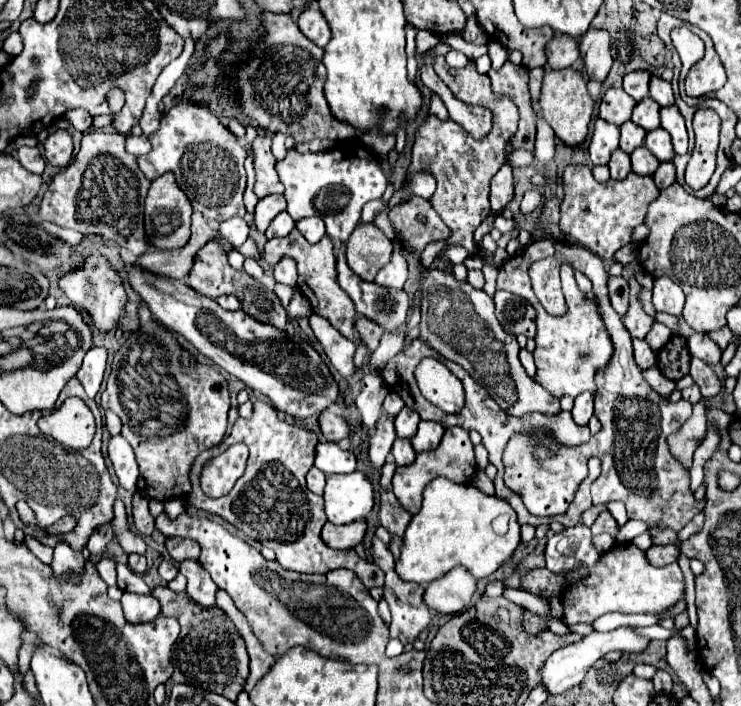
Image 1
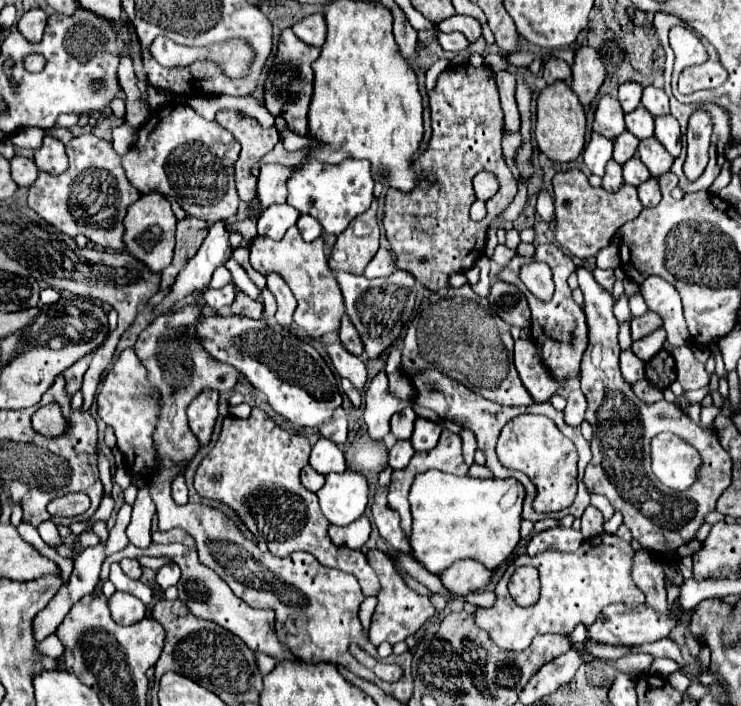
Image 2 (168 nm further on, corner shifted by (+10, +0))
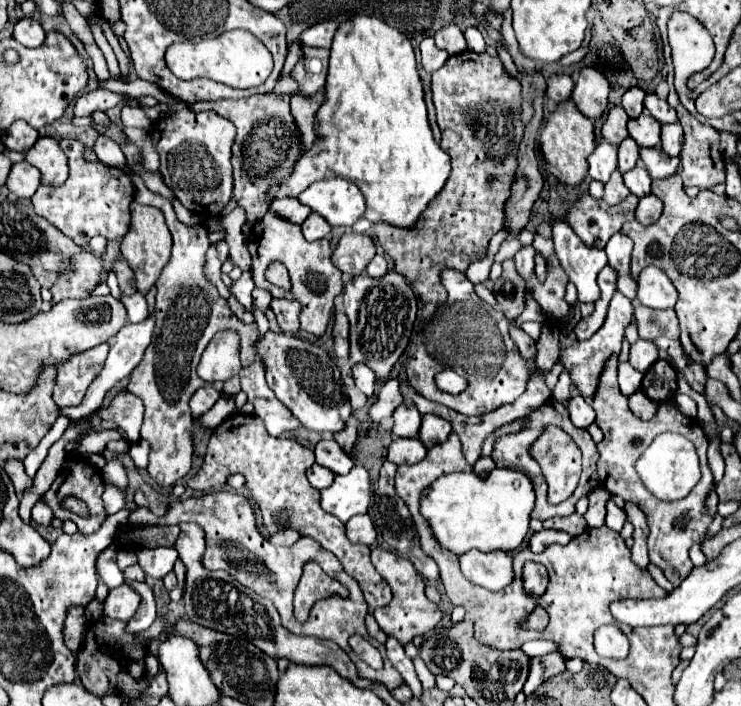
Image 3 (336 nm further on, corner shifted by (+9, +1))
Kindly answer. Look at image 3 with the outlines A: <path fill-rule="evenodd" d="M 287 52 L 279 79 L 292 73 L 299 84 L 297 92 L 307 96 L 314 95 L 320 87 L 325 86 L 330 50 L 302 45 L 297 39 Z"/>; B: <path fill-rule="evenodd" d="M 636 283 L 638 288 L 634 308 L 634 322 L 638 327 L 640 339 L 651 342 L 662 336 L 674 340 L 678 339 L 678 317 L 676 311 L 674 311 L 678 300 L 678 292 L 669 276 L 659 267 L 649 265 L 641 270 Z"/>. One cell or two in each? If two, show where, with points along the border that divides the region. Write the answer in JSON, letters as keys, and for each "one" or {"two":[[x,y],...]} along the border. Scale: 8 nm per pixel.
{"A":{"two":[[302,45],[302,56],[295,63],[292,72]]},"B":{"two":[[635,305],[640,303],[650,308],[673,308]]}}

